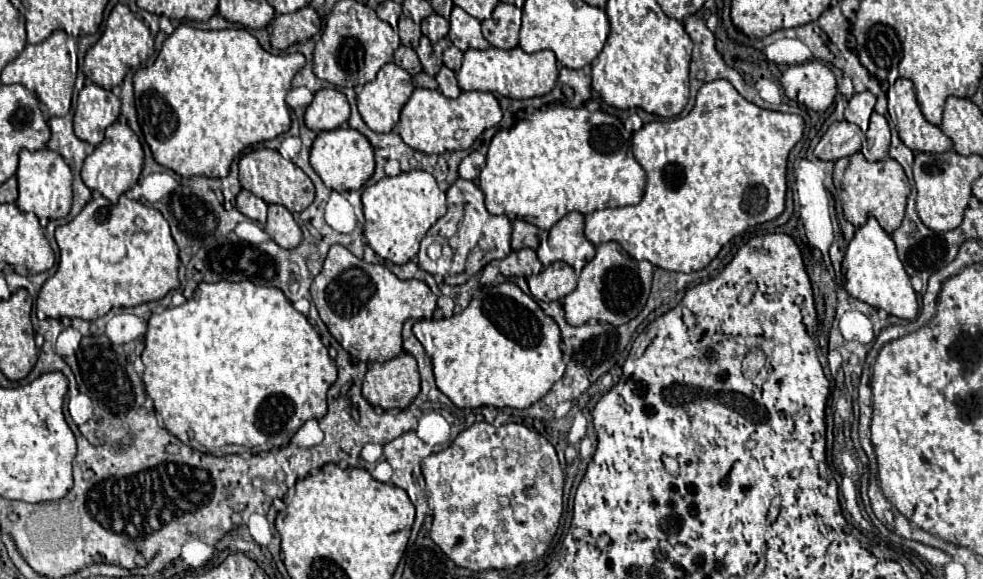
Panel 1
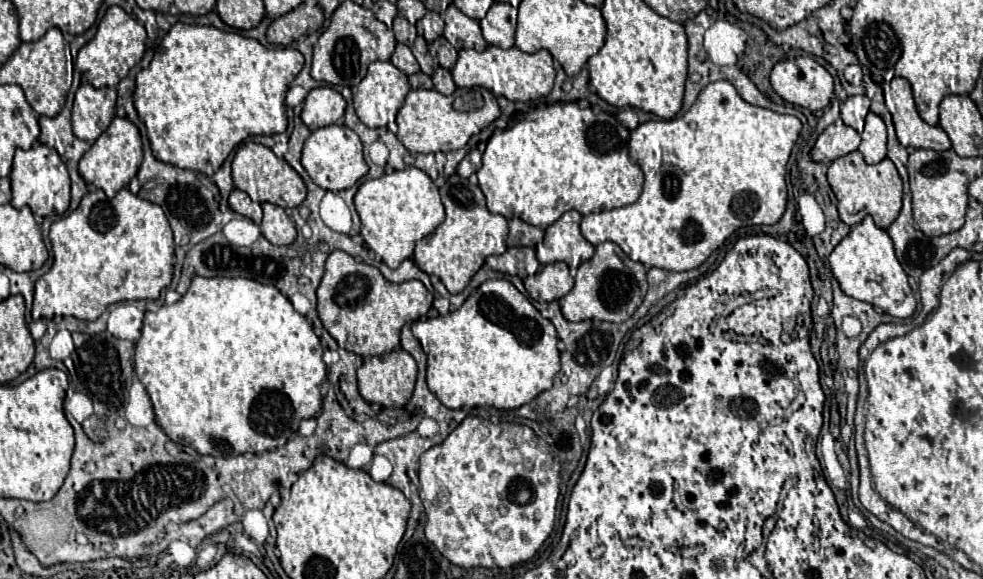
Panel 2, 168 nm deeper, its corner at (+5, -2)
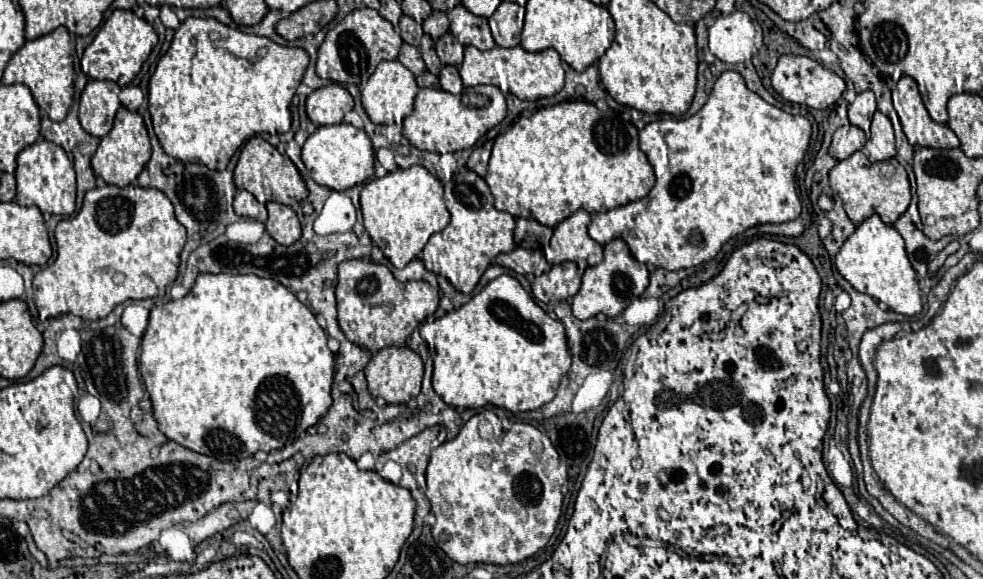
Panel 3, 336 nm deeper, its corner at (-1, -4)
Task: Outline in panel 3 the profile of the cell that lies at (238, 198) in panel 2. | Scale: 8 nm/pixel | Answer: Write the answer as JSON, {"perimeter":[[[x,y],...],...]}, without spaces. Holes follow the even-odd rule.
{"perimeter":[[[236,191],[234,197],[234,211],[240,217],[250,217],[250,219],[258,219],[258,221],[266,221],[266,207],[262,203],[256,201],[256,197],[248,191]]]}

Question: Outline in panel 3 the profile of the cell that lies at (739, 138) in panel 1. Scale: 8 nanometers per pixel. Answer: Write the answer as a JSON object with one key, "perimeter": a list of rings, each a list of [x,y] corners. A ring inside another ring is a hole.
{"perimeter":[[[726,71],[718,77],[718,81],[714,83],[714,89],[710,93],[710,99],[706,101],[706,105],[692,117],[686,117],[686,119],[658,119],[658,121],[652,121],[648,123],[642,131],[640,131],[640,149],[646,153],[648,161],[652,163],[654,171],[656,171],[656,185],[652,187],[652,191],[638,199],[638,201],[632,201],[632,203],[626,203],[622,207],[616,207],[616,209],[610,209],[606,213],[596,213],[592,217],[592,223],[588,227],[588,233],[594,241],[598,241],[600,245],[606,245],[610,243],[612,239],[620,237],[628,243],[632,255],[640,261],[640,263],[652,263],[654,267],[662,267],[662,269],[668,269],[668,271],[678,271],[678,269],[684,269],[684,267],[696,267],[700,263],[706,263],[710,259],[716,257],[716,253],[720,251],[720,247],[734,235],[746,231],[748,227],[754,227],[754,225],[760,225],[760,223],[784,223],[784,221],[792,221],[800,215],[800,199],[798,199],[798,193],[796,193],[796,167],[798,163],[804,159],[806,155],[806,149],[808,149],[808,143],[810,143],[810,137],[812,137],[812,125],[806,117],[802,115],[790,115],[770,103],[766,103],[762,97],[758,97],[756,93],[752,93],[742,75],[736,73],[736,71]]]}

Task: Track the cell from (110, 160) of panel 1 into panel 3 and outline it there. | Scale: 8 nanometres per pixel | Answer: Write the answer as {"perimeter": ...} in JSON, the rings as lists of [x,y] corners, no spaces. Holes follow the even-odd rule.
{"perimeter":[[[120,107],[116,113],[112,131],[100,139],[100,145],[92,157],[94,173],[100,175],[108,185],[124,187],[124,185],[130,185],[132,181],[136,181],[136,177],[140,175],[140,171],[148,163],[148,159],[150,159],[150,139],[148,139],[144,119],[138,113],[132,113],[126,107]]]}

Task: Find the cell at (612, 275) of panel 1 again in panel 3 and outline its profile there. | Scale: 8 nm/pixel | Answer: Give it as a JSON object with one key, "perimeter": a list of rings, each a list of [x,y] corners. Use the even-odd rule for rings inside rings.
{"perimeter":[[[614,239],[604,245],[604,261],[600,265],[592,265],[582,275],[582,287],[572,299],[572,313],[578,319],[590,319],[598,313],[606,317],[620,315],[632,301],[636,301],[648,287],[648,269],[638,263],[630,253],[628,245],[622,239]]]}

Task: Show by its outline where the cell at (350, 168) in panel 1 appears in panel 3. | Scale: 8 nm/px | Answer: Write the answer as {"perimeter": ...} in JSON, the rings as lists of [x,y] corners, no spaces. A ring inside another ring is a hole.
{"perimeter":[[[348,123],[318,127],[302,147],[302,161],[318,185],[330,187],[334,191],[350,189],[374,175],[372,141],[364,129],[356,129]]]}

